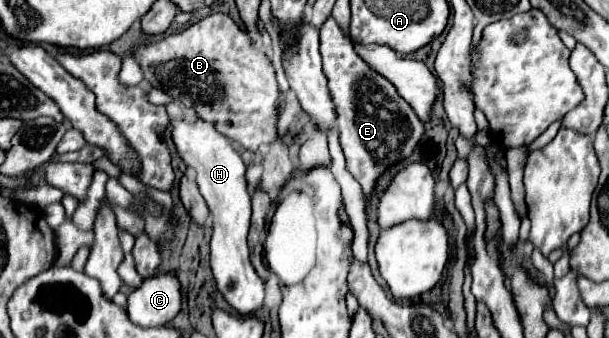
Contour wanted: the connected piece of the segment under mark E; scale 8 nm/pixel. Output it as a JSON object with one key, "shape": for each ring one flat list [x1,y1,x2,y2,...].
{"shape":[[328,17,320,27,320,53,338,111,338,131,348,171,362,185,366,199,370,199,376,193,378,179,384,171,408,159,414,147,418,147,424,125,414,115,412,107,398,95,396,87,356,55,352,41,348,41,332,17]]}

